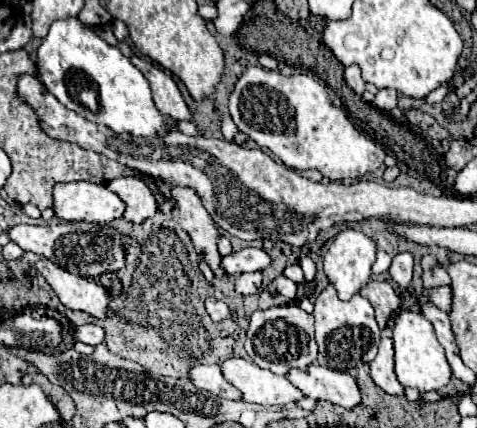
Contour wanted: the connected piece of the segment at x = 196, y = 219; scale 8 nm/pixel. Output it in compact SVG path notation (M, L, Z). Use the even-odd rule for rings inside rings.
M163 180L163 184L171 190L171 198L177 202L179 224L189 234L193 246L205 252L205 260L211 266L215 276L225 276L225 272L221 272L221 266L219 266L221 256L217 252L219 228L213 222L211 214L205 210L197 192L189 186L179 186L169 180Z

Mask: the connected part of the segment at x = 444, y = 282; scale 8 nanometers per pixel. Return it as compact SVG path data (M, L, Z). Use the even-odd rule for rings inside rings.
M433 268L429 272L423 272L423 286L425 290L437 288L437 286L451 286L451 278L443 268Z

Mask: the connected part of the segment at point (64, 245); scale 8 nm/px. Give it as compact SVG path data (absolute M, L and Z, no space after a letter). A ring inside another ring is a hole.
M51 222L51 224L17 224L9 230L13 242L17 242L23 250L33 252L49 262L65 268L71 274L79 276L101 276L107 272L117 272L125 268L125 246L137 246L133 236L125 236L119 230L105 226L105 224L91 224L91 222Z

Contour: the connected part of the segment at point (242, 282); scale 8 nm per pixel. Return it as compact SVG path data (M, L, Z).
M251 272L251 274L241 274L235 280L235 290L239 294L257 294L261 288L261 272Z

